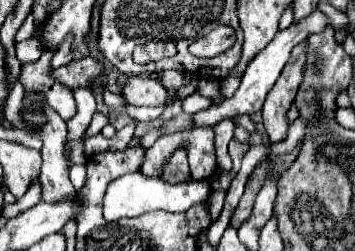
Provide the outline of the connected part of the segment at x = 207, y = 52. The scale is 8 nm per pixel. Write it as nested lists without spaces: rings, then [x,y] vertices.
[[[217,26],[213,32],[203,36],[201,40],[193,42],[189,50],[199,58],[211,58],[211,56],[217,56],[217,54],[225,52],[227,48],[231,48],[233,42],[235,42],[235,30],[229,26]]]

